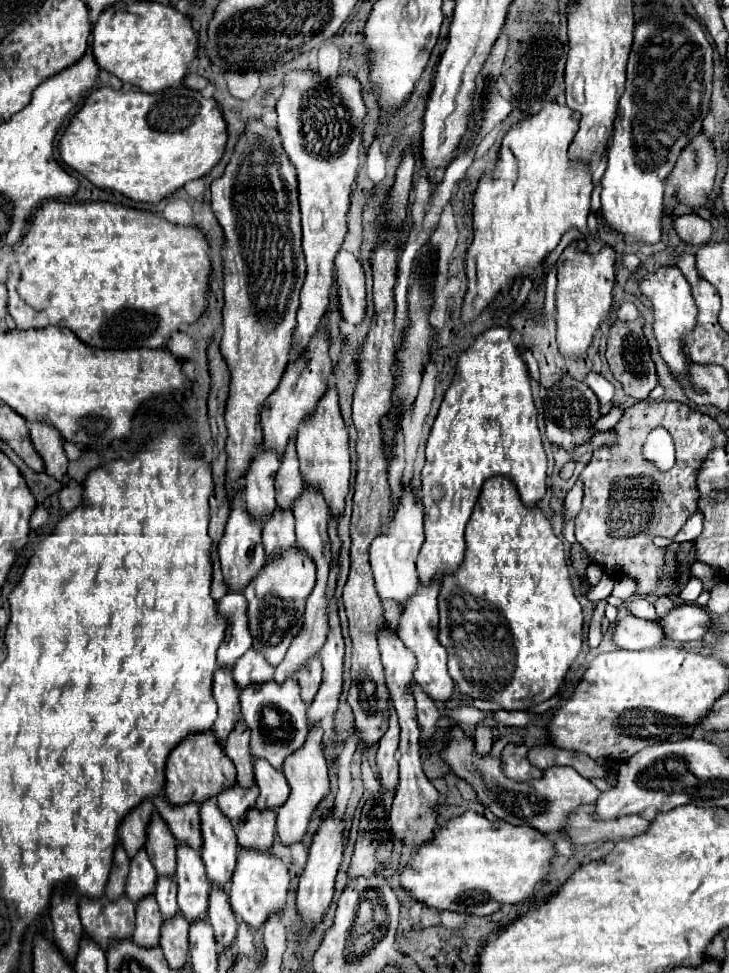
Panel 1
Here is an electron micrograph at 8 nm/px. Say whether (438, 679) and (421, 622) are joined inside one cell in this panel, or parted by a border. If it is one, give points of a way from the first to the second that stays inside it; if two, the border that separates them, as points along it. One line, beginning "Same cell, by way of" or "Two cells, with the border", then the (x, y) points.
Same cell, by way of (426, 651)

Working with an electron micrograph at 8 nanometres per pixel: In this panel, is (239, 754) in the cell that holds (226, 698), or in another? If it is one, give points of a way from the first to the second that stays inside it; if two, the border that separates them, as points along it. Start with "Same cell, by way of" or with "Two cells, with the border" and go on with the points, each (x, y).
Two cells, with the border (223, 745), (226, 743), (226, 740), (231, 736), (231, 733), (234, 731), (234, 728), (236, 727), (236, 724), (241, 719)

